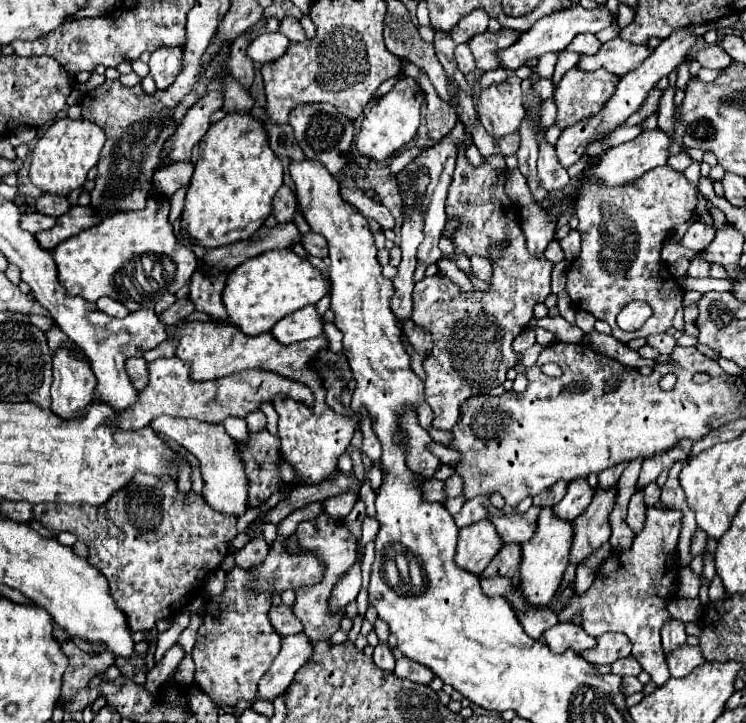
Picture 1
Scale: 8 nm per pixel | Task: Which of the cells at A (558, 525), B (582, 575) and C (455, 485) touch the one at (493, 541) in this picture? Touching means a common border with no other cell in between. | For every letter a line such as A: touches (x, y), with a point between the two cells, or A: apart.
A: apart
B: apart
C: apart

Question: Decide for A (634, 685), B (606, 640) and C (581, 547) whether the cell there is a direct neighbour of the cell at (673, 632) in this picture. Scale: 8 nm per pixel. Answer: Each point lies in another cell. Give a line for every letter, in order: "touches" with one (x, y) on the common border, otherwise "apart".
A: apart
B: apart
C: apart

